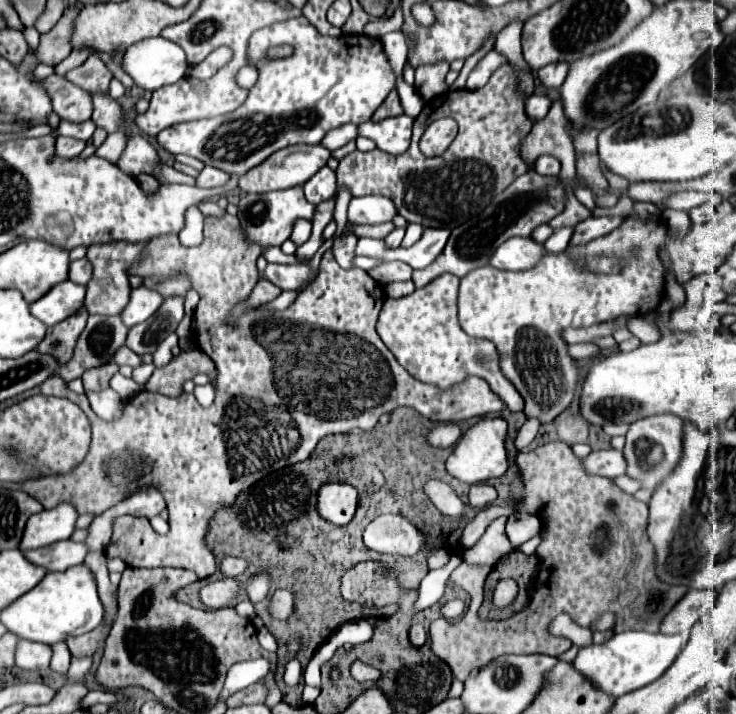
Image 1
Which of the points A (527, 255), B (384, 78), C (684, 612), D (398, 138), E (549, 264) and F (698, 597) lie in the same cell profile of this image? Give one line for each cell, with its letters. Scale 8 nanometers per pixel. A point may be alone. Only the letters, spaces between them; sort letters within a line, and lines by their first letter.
A
B
C F
D
E

